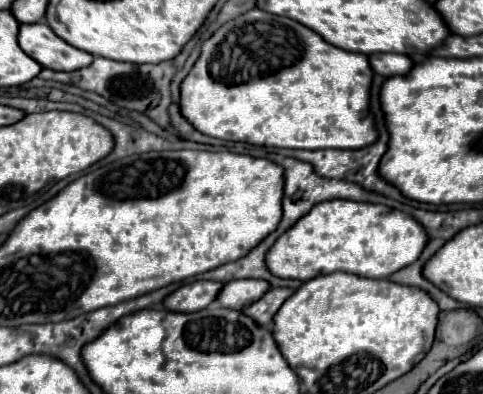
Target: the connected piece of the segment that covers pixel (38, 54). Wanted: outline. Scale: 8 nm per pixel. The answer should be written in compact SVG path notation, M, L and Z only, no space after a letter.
M48 24L20 26L18 44L42 68L58 72L72 72L78 68L86 68L92 62L92 54L66 44L50 30Z

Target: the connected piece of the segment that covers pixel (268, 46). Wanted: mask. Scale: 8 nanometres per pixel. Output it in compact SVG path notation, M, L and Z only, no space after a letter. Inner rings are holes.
M248 10L246 14L226 22L220 26L204 44L202 44L202 54L192 66L190 74L184 78L180 86L180 112L182 116L202 134L220 138L220 140L230 140L230 142L248 142L256 146L268 146L268 148L302 148L302 150L320 150L320 148L362 148L370 146L378 134L374 130L374 122L368 116L368 92L370 92L370 82L372 82L372 70L368 64L368 58L362 54L354 52L344 52L342 48L336 48L328 44L324 38L320 38L316 32L310 32L310 28L286 18L286 16L274 16L264 10Z

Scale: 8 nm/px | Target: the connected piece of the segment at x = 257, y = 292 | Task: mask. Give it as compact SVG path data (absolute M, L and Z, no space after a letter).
M238 280L238 282L228 282L224 288L218 292L218 302L222 308L232 308L232 310L244 310L250 306L250 302L256 302L266 290L270 288L268 282L262 280Z

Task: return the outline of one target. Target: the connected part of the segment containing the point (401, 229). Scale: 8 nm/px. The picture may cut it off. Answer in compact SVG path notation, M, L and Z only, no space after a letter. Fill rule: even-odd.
M326 200L278 238L266 254L266 266L278 278L300 282L338 270L364 278L388 278L402 266L416 262L426 242L426 230L400 210L368 202Z

